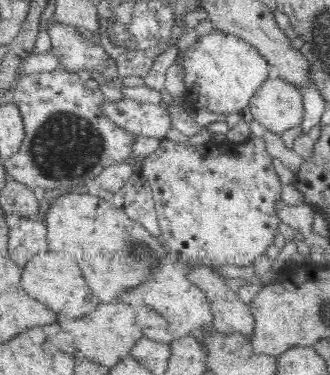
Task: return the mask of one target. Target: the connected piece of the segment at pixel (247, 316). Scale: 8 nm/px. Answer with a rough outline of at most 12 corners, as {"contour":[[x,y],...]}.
{"contour":[[192,266],[210,303],[212,328],[250,340],[254,317],[215,271]]}

